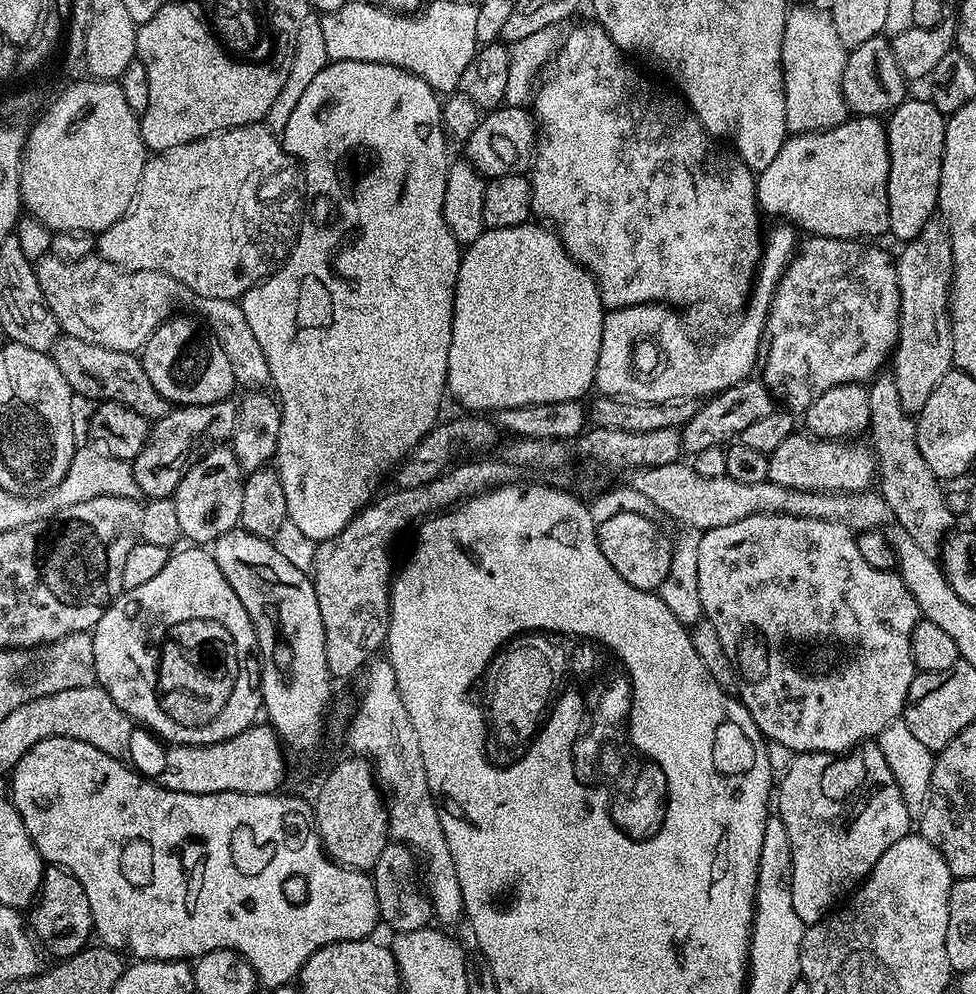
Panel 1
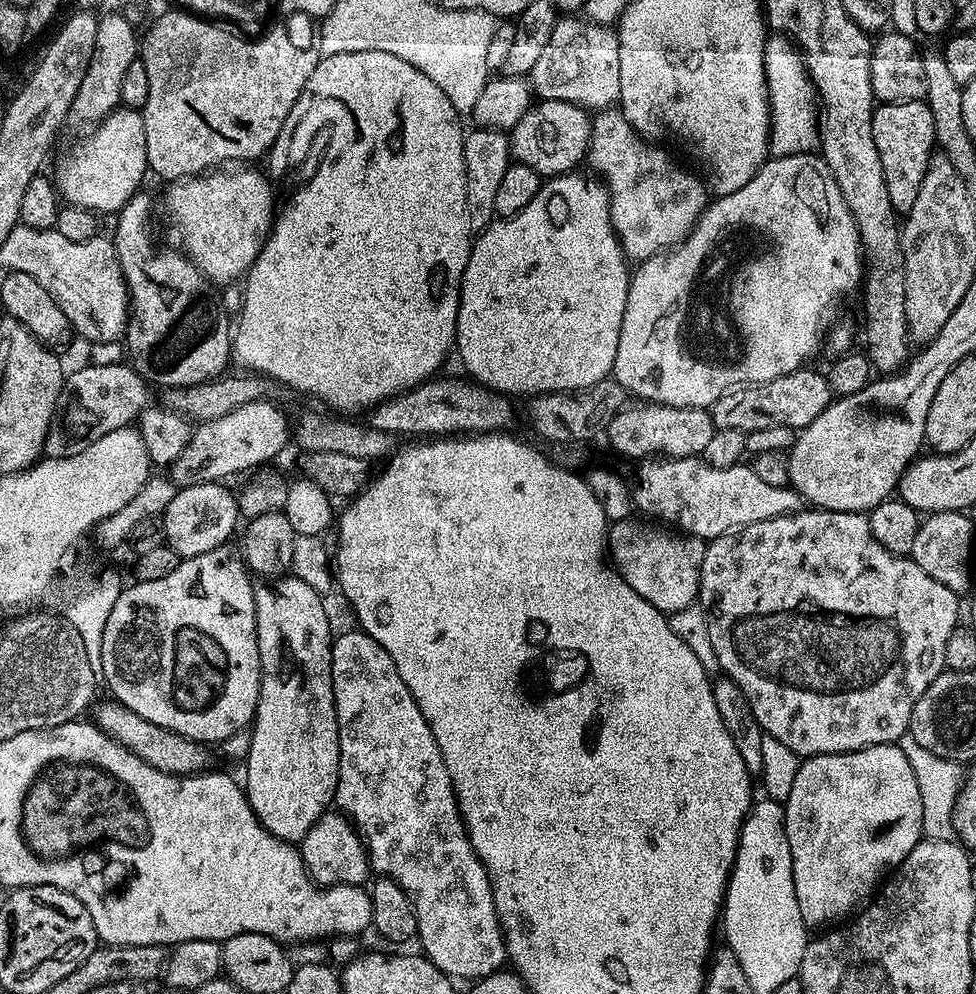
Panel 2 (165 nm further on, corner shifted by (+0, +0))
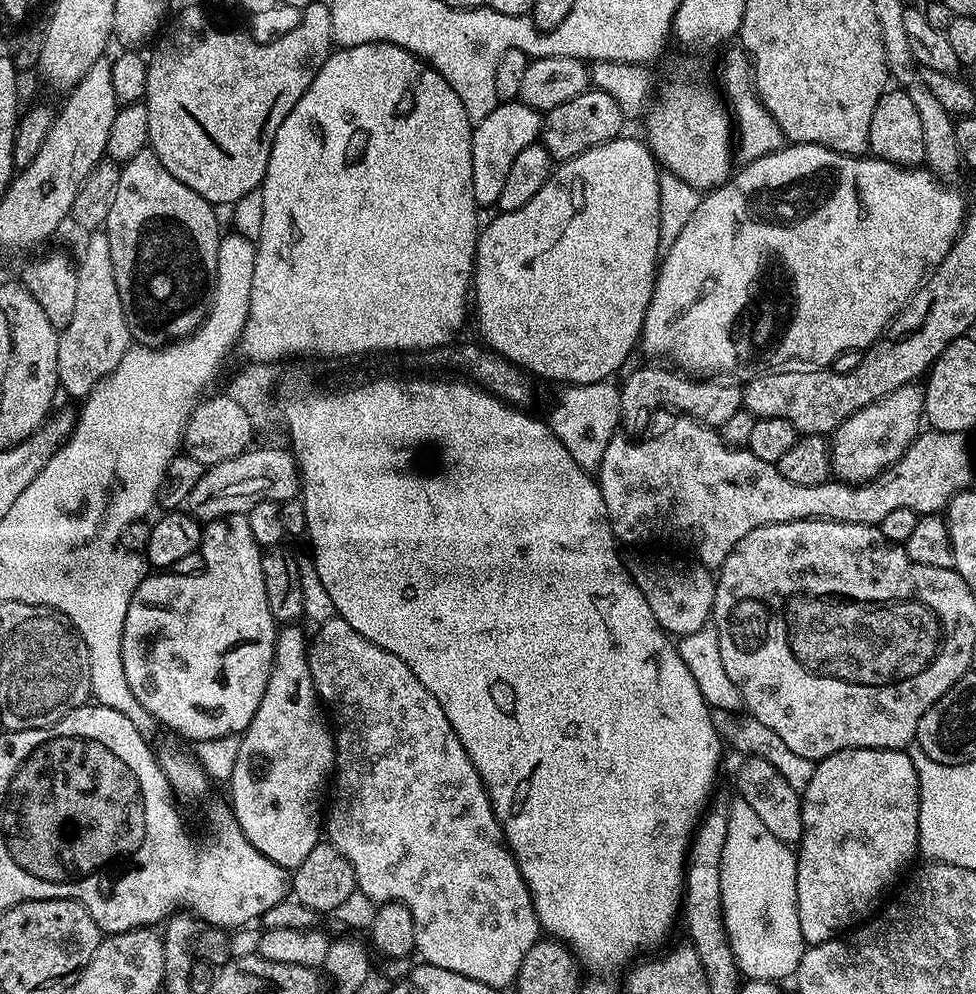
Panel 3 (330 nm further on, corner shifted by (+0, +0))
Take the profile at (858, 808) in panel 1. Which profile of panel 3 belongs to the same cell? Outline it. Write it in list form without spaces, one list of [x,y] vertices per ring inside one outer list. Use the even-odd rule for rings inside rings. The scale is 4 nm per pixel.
[[[847,748],[841,752],[835,752],[826,757],[826,759],[819,761],[812,769],[812,777],[810,778],[810,786],[806,786],[806,790],[802,793],[802,799],[800,802],[802,806],[802,826],[804,827],[804,833],[801,834],[798,841],[798,855],[796,858],[796,901],[798,902],[798,922],[800,923],[800,929],[802,930],[802,938],[805,945],[811,946],[813,944],[821,944],[827,940],[837,939],[841,934],[847,933],[849,930],[855,929],[861,922],[869,919],[872,907],[876,904],[876,899],[891,886],[896,880],[896,875],[907,866],[912,860],[912,855],[917,855],[920,839],[918,838],[918,814],[920,813],[920,783],[918,782],[918,774],[914,770],[914,762],[910,762],[907,751],[897,750],[895,748]]]

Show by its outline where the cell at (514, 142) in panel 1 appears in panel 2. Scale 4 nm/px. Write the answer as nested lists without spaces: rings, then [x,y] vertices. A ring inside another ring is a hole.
[[[540,100],[518,118],[518,122],[510,129],[508,145],[512,148],[512,159],[515,163],[530,166],[530,170],[537,172],[541,178],[562,176],[565,172],[573,171],[576,164],[585,159],[588,154],[588,144],[592,140],[592,116],[589,109],[578,104],[562,102],[561,100]]]

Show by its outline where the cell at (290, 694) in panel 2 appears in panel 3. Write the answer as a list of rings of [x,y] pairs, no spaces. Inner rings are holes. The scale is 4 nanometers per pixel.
[[[284,626],[277,631],[276,649],[270,678],[266,682],[266,694],[262,694],[262,702],[258,702],[254,718],[240,736],[238,763],[234,766],[234,774],[230,781],[232,787],[230,807],[242,834],[246,834],[249,842],[266,858],[270,858],[270,862],[286,870],[295,870],[298,866],[302,866],[306,854],[310,854],[310,850],[314,850],[314,846],[321,843],[322,805],[326,800],[324,779],[327,776],[329,779],[333,775],[336,763],[334,732],[322,711],[314,678],[310,674],[309,643],[309,637],[307,635],[304,637],[300,626]]]

